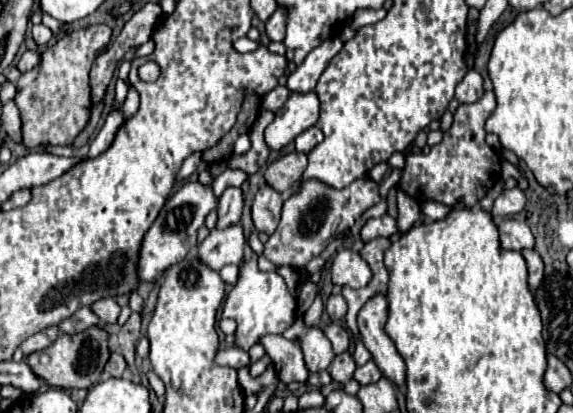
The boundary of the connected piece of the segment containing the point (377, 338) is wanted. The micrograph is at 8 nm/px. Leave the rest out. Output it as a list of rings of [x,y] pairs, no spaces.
[[[385,294],[371,296],[357,314],[359,336],[365,348],[373,354],[373,362],[383,370],[383,376],[395,384],[405,384],[405,362],[399,356],[395,344],[385,332],[387,322],[387,298]]]

